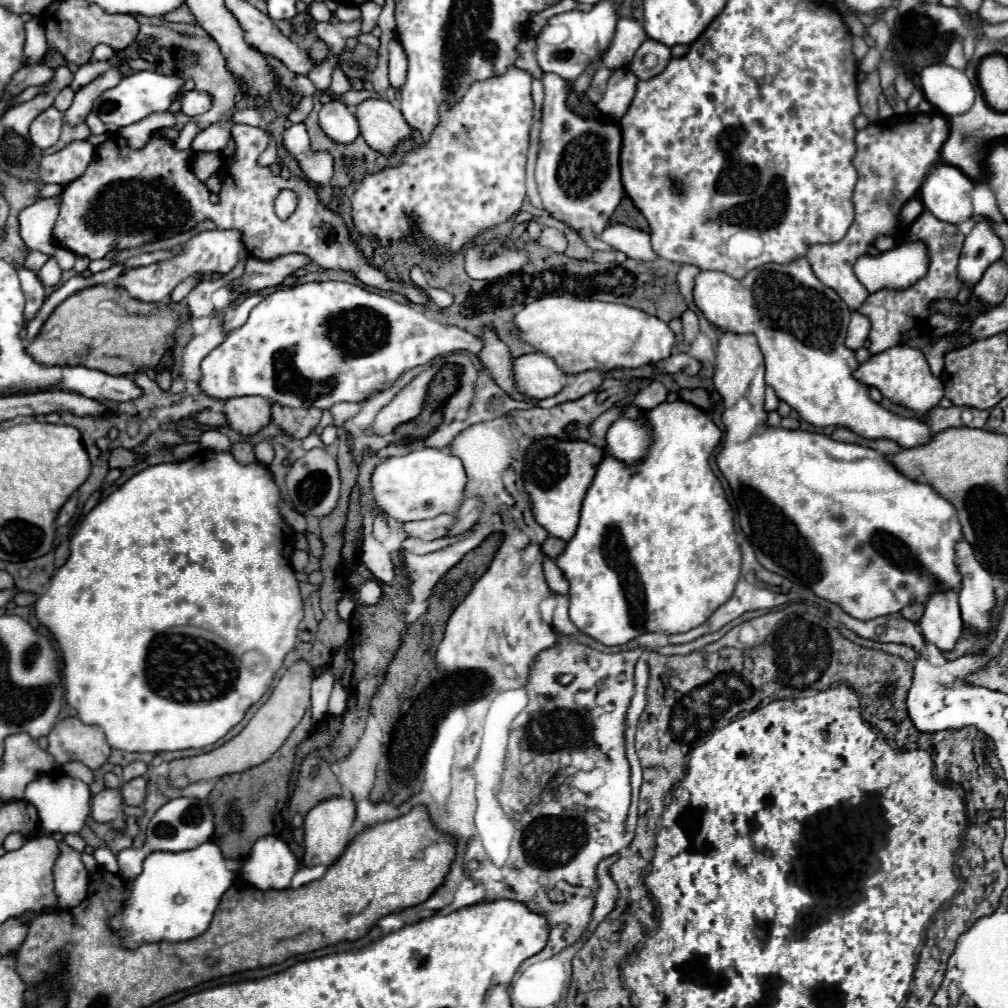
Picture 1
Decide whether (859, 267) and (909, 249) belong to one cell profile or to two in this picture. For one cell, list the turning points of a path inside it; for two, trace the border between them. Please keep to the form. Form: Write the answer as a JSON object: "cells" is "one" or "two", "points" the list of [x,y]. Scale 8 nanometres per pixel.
{"cells":"one","points":[[887,271]]}

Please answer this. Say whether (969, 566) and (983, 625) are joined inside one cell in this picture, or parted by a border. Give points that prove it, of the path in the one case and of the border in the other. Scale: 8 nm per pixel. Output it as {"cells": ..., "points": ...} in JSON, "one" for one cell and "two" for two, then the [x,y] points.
{"cells":"one","points":[[978,581],[977,619]]}

